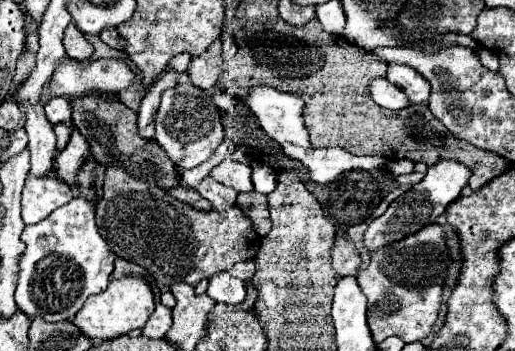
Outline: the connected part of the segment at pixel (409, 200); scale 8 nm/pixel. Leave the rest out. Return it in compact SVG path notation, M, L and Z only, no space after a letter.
M440 161L432 167L428 167L428 173L424 175L424 179L420 183L416 183L410 191L406 191L398 199L394 199L382 217L372 219L372 223L368 225L368 229L360 241L362 247L366 247L368 253L374 253L378 249L384 249L384 247L420 231L422 227L434 223L436 217L442 215L454 199L458 199L462 187L468 183L470 175L472 175L470 169L458 161Z

